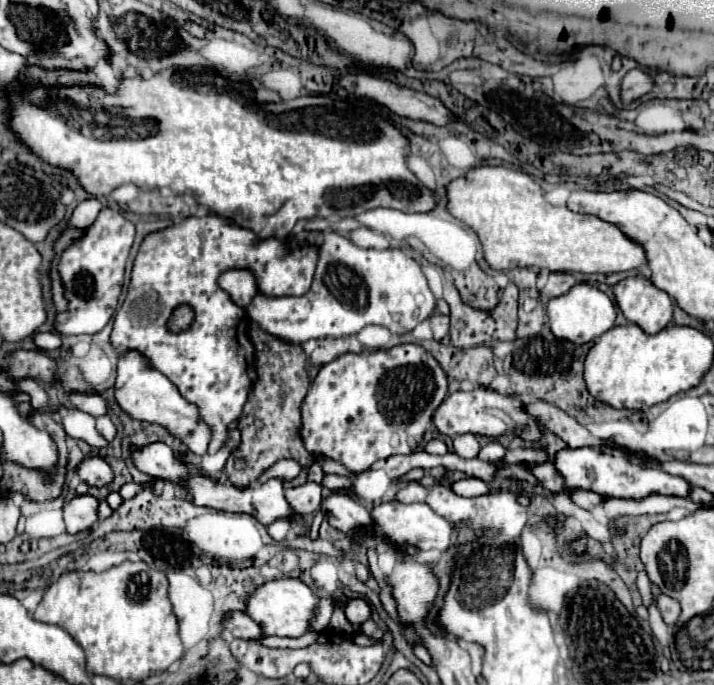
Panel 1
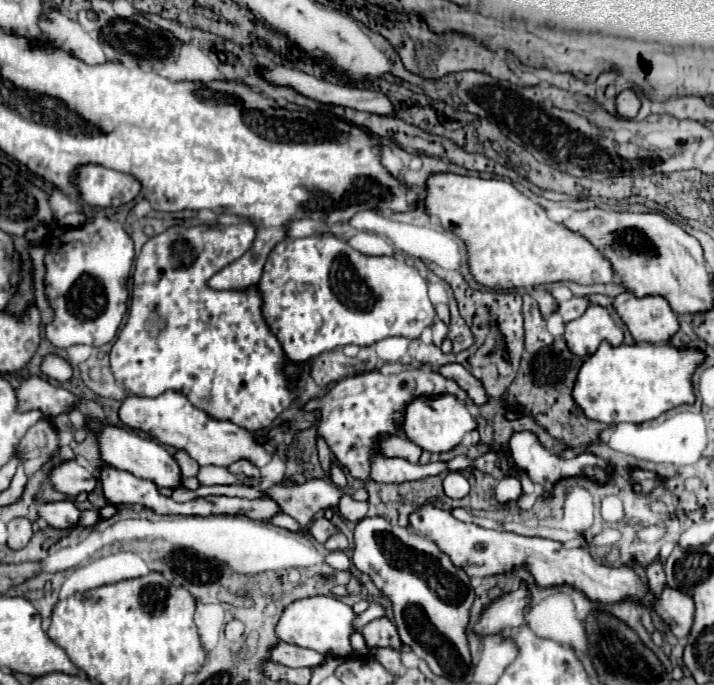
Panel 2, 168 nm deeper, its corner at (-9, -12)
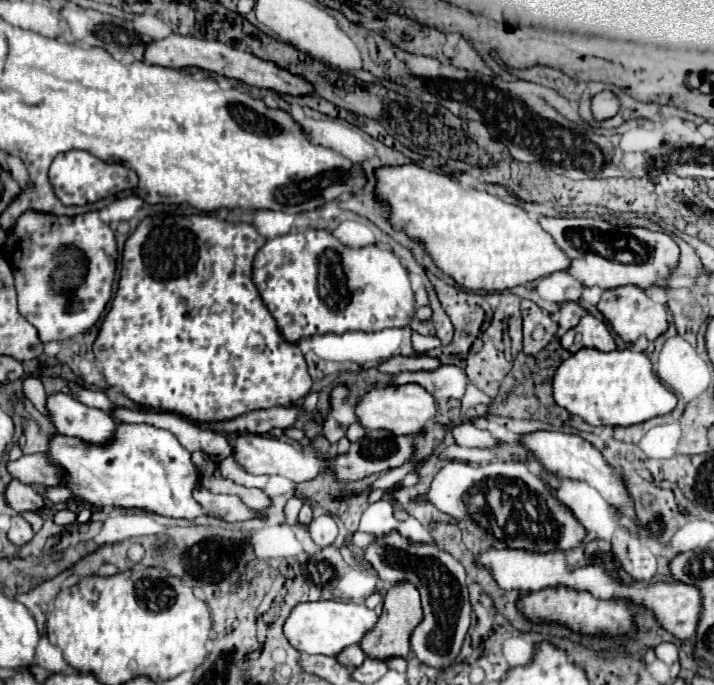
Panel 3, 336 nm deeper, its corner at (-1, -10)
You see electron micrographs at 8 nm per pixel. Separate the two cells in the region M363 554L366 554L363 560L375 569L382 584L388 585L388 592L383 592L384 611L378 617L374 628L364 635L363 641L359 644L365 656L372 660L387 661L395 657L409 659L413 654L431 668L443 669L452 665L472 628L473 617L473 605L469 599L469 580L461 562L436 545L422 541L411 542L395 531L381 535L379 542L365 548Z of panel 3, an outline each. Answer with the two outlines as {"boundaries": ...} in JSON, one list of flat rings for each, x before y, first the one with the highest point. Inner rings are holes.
{"boundaries":[[[399,532,380,536,379,542,365,548,363,560,378,573,382,584,404,579,413,582,421,597,423,620,411,636,411,653,431,668,443,669,452,665,472,628,473,605,469,599,469,580,461,562,427,542,411,542]],[[404,579,386,586,388,592,383,592,383,607,378,622,370,632,364,635,360,648,367,658,377,661,387,661,395,657,409,659,411,653,411,636,416,626,423,620,421,597,413,582]]]}

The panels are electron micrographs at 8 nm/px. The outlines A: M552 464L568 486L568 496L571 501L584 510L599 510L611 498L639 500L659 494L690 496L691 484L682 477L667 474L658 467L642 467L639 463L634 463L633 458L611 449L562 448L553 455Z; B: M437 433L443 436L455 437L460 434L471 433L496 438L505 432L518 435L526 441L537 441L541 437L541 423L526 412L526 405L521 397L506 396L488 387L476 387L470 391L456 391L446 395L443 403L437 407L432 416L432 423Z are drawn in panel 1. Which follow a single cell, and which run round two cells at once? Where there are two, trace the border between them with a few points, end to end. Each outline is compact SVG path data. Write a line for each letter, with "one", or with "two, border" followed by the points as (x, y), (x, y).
A: two, border (568, 489), (570, 487), (581, 487), (596, 491), (608, 498)
B: one

